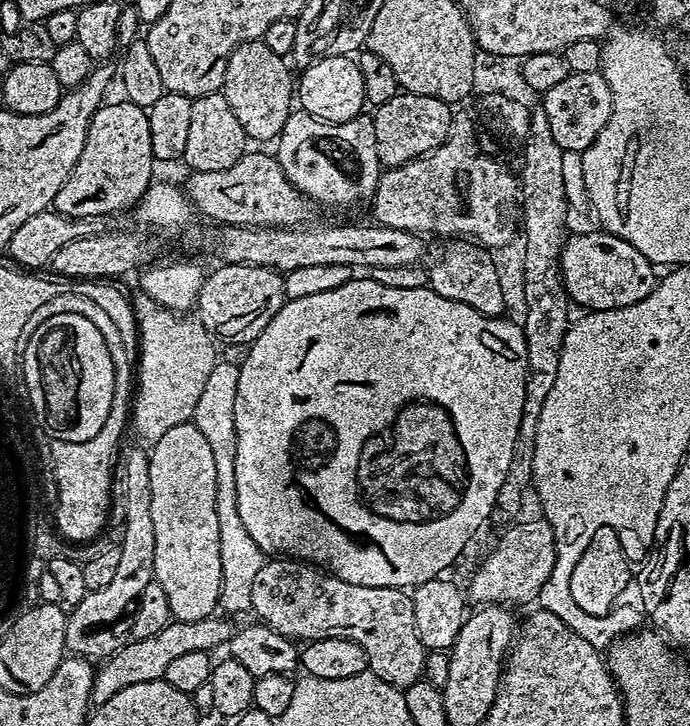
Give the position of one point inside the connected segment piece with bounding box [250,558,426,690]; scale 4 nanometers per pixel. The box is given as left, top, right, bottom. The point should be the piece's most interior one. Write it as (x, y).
(301, 602)

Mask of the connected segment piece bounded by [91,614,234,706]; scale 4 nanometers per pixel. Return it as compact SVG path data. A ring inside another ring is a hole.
M213 614L194 622L173 620L166 626L166 630L152 635L151 638L129 639L121 643L120 647L95 669L91 703L96 706L105 704L110 702L110 698L114 698L114 694L118 694L118 690L126 690L126 686L138 686L138 682L163 678L166 666L170 666L170 662L174 662L181 654L211 653L212 648L223 649L234 631L233 625L228 625L223 618L225 619L223 615Z

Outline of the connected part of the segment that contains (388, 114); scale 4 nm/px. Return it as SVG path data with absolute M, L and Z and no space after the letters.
M404 92L390 98L390 102L379 105L375 109L372 121L374 142L381 165L385 169L397 168L434 150L448 136L453 119L453 105L446 103L445 100L430 98L426 94Z

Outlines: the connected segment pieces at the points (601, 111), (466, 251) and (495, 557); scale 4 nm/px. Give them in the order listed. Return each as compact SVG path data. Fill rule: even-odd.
M569 72L558 86L543 93L542 107L546 114L546 122L550 122L550 130L554 133L554 142L566 151L584 152L602 134L602 126L606 126L612 109L610 86L603 72Z
M456 238L440 256L440 264L427 269L428 287L433 288L442 298L450 298L454 302L466 302L466 306L474 306L487 316L503 317L504 288L500 285L500 272L492 261L493 253L489 249L463 238Z
M543 518L537 520L524 520L513 522L503 529L500 541L496 549L481 562L472 576L468 588L466 584L466 596L473 605L487 606L498 604L501 606L513 606L512 604L528 604L539 597L542 586L546 586L546 578L550 578L550 570L554 570L554 558L556 557L556 539L554 530L549 526L548 521Z

